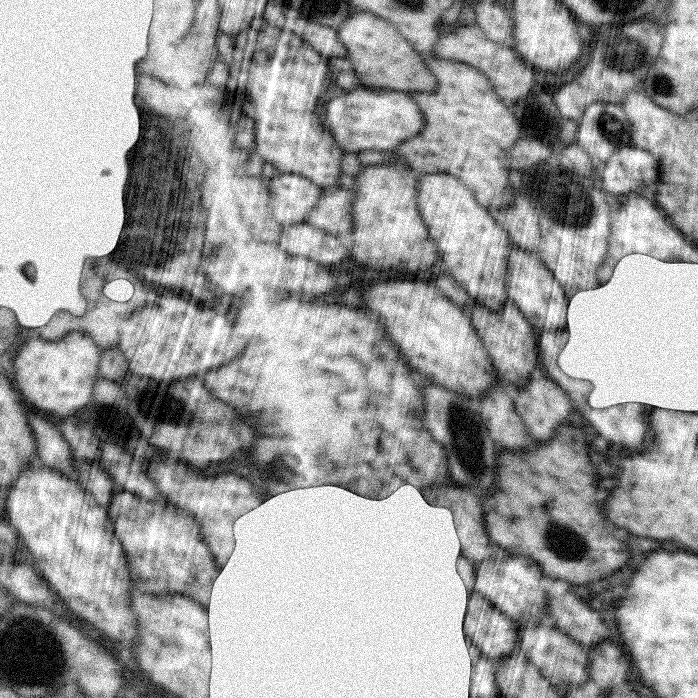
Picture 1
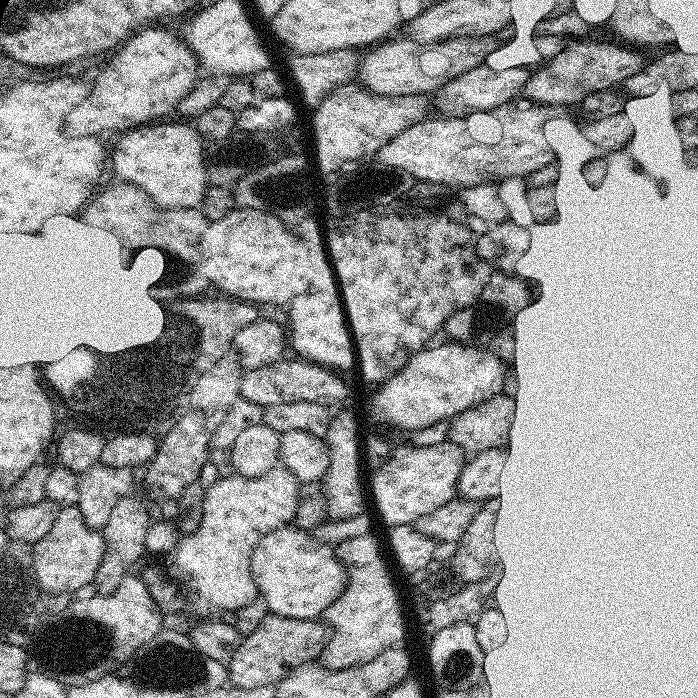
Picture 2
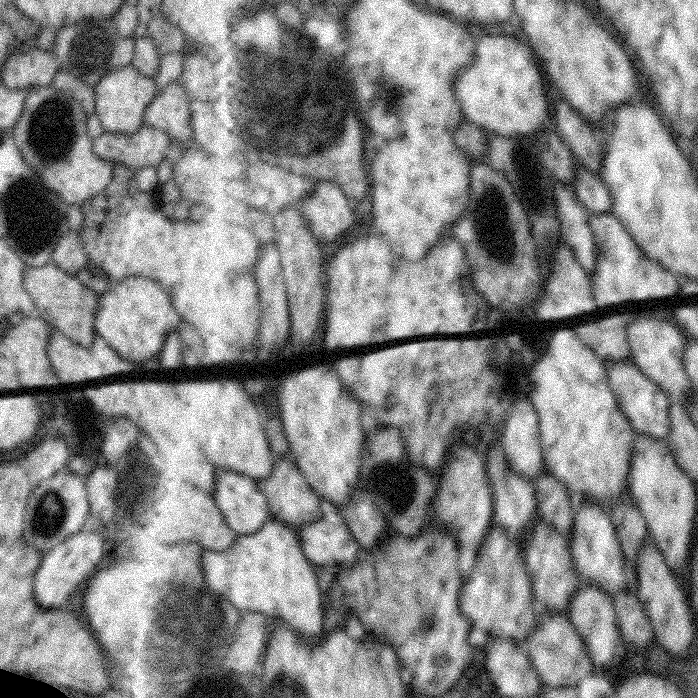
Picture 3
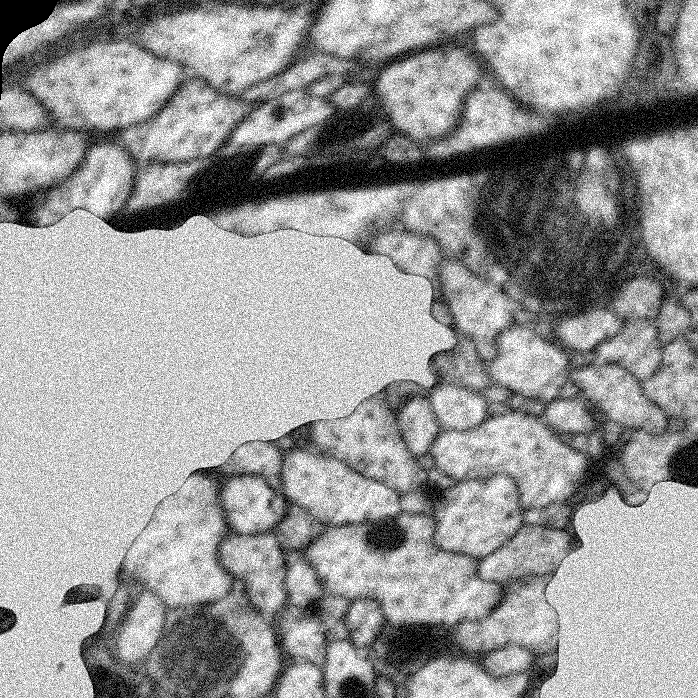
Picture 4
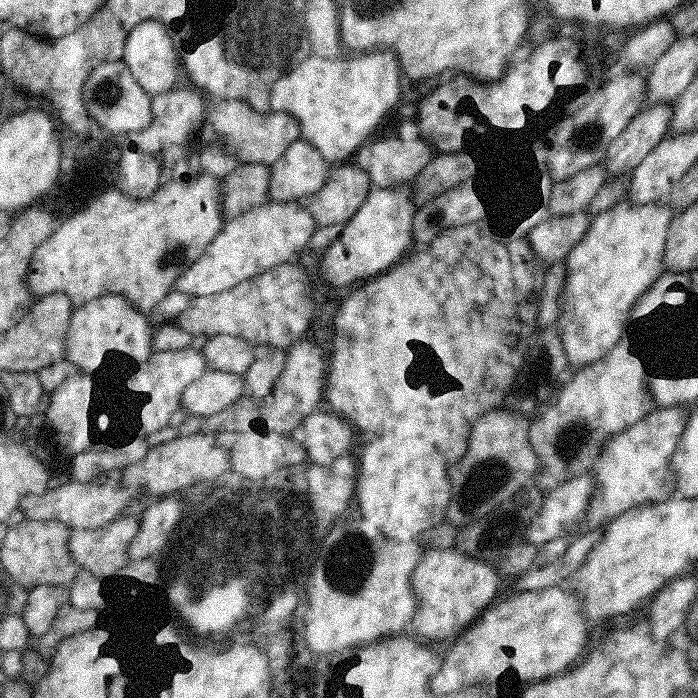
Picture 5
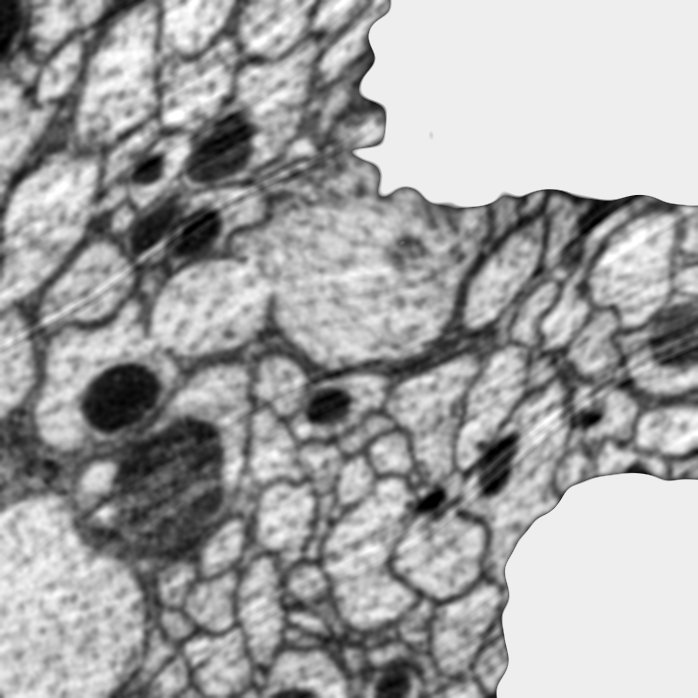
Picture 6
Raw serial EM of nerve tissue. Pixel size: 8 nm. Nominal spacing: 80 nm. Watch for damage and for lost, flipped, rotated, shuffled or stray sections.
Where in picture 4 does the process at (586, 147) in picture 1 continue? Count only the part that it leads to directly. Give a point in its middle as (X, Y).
(349, 684)

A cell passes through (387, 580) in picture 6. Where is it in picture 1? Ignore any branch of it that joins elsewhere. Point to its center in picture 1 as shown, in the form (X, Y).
(271, 71)

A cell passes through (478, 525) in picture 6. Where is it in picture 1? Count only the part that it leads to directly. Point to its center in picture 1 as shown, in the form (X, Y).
(373, 119)

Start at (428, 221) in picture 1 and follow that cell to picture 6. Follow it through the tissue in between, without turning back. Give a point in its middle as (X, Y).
(495, 392)

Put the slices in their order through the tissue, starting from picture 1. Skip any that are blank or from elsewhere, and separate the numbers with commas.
1, 3, 2, 5, 4, 6

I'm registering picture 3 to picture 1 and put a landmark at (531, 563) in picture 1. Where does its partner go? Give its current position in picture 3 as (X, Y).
(460, 585)

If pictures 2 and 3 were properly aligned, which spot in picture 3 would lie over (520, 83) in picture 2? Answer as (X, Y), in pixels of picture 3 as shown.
(657, 445)

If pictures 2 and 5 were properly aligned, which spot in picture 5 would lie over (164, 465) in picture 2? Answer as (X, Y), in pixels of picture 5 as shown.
(151, 490)

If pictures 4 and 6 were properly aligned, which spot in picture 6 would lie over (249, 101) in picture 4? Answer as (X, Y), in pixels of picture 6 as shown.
(148, 141)

